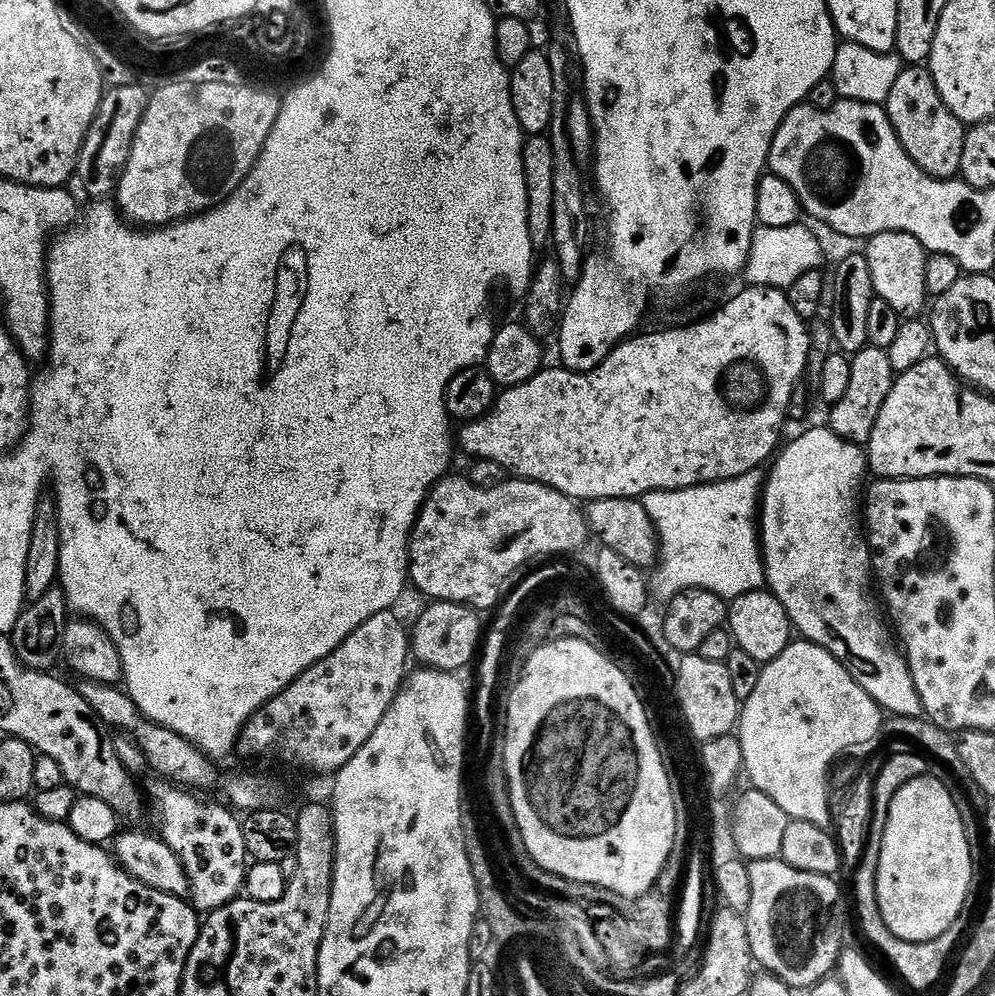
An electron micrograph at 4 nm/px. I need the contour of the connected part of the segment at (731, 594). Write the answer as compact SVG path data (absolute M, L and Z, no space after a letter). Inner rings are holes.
M763 471L747 472L733 480L718 480L715 484L700 484L697 488L683 488L677 492L650 492L643 497L643 504L646 514L652 519L653 526L656 528L656 539L659 540L659 557L654 571L650 576L650 592L661 602L672 600L680 592L685 592L691 588L701 588L710 590L716 596L720 596L726 602L737 600L742 594L761 591L765 587L766 577L764 575L764 559L762 557L762 544L758 539L758 505L762 500L762 489L766 479Z

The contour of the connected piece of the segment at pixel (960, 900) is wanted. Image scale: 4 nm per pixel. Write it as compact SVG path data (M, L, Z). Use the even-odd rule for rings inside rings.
M935 774L906 782L906 786L894 794L894 802L890 802L876 875L876 901L888 929L900 940L915 944L946 934L964 912L964 903L972 888L972 871L970 842L966 842L966 830L962 830L962 808L956 805L951 790Z

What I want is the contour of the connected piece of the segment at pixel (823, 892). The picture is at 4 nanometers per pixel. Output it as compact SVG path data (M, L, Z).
M782 859L753 860L748 864L750 870L750 910L746 913L748 921L748 937L750 938L750 950L752 959L757 965L760 964L765 973L776 976L780 972L829 972L837 967L838 948L832 945L832 936L840 932L840 888L833 877L822 874L806 874L806 870L794 870Z

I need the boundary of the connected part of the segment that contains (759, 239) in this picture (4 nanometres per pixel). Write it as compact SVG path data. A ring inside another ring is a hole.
M797 222L790 226L757 227L756 231L752 233L748 261L742 273L743 279L748 279L747 283L751 287L786 290L790 286L794 286L794 282L798 282L798 278L802 278L802 274L810 274L821 267L820 259L824 256L824 248L820 245L819 238L802 225L803 223Z

